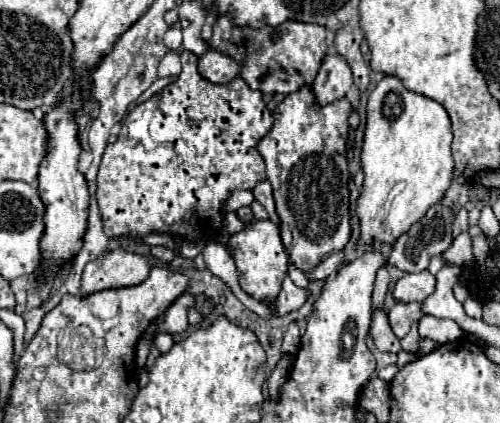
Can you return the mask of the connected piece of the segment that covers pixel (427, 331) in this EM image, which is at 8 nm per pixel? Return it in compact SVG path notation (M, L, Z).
M425 316L419 322L419 336L431 338L439 344L447 344L447 342L453 342L453 340L461 338L463 330L453 320L441 320L441 318Z

